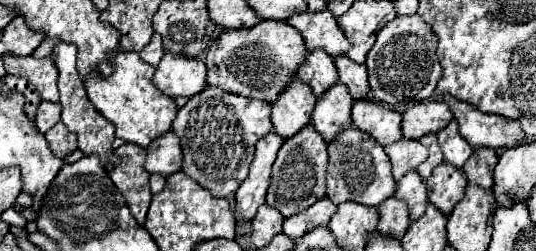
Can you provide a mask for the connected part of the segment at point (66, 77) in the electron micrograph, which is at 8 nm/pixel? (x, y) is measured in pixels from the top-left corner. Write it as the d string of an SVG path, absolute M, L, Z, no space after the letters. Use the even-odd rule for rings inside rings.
M59 42L55 48L53 48L53 62L57 64L59 68L59 94L61 94L61 108L63 108L63 114L61 114L61 122L77 134L77 144L79 144L79 150L89 156L89 154L97 154L101 158L101 164L107 166L113 162L113 140L115 140L115 126L105 120L97 110L95 106L91 104L91 100L87 98L87 92L85 92L85 86L83 86L83 80L79 78L79 72L75 68L75 46L73 44L65 44L65 42Z

